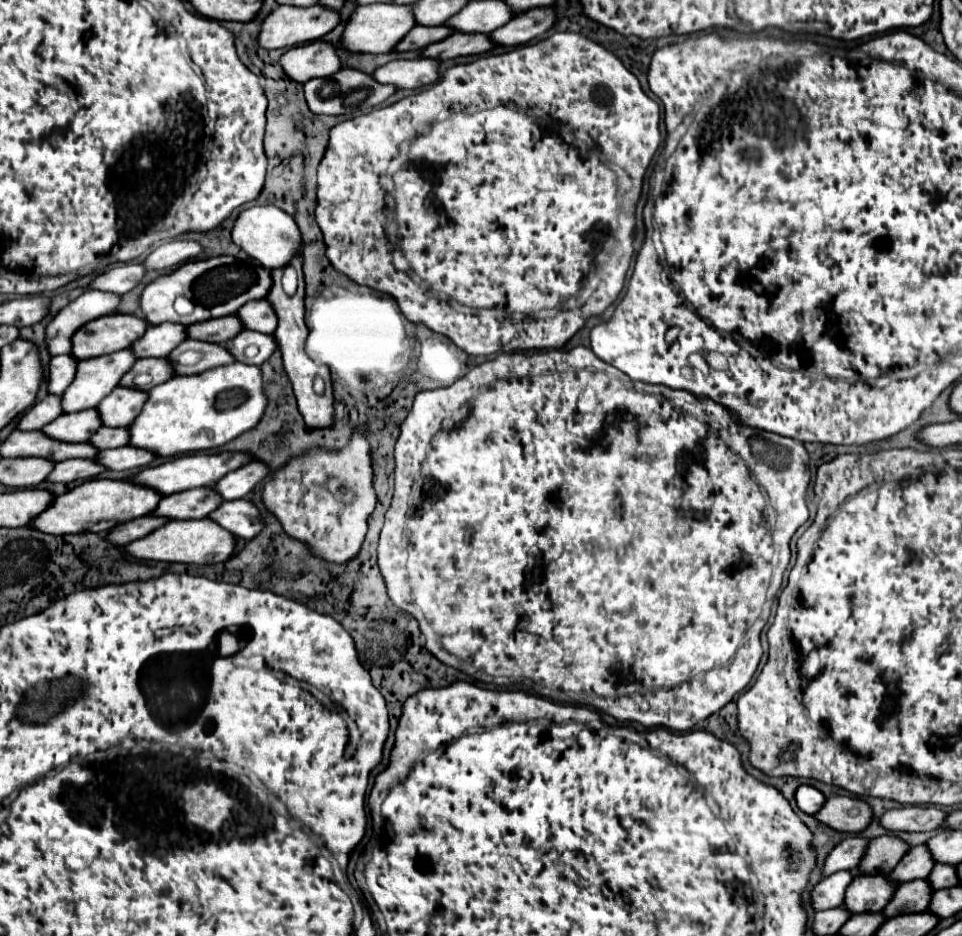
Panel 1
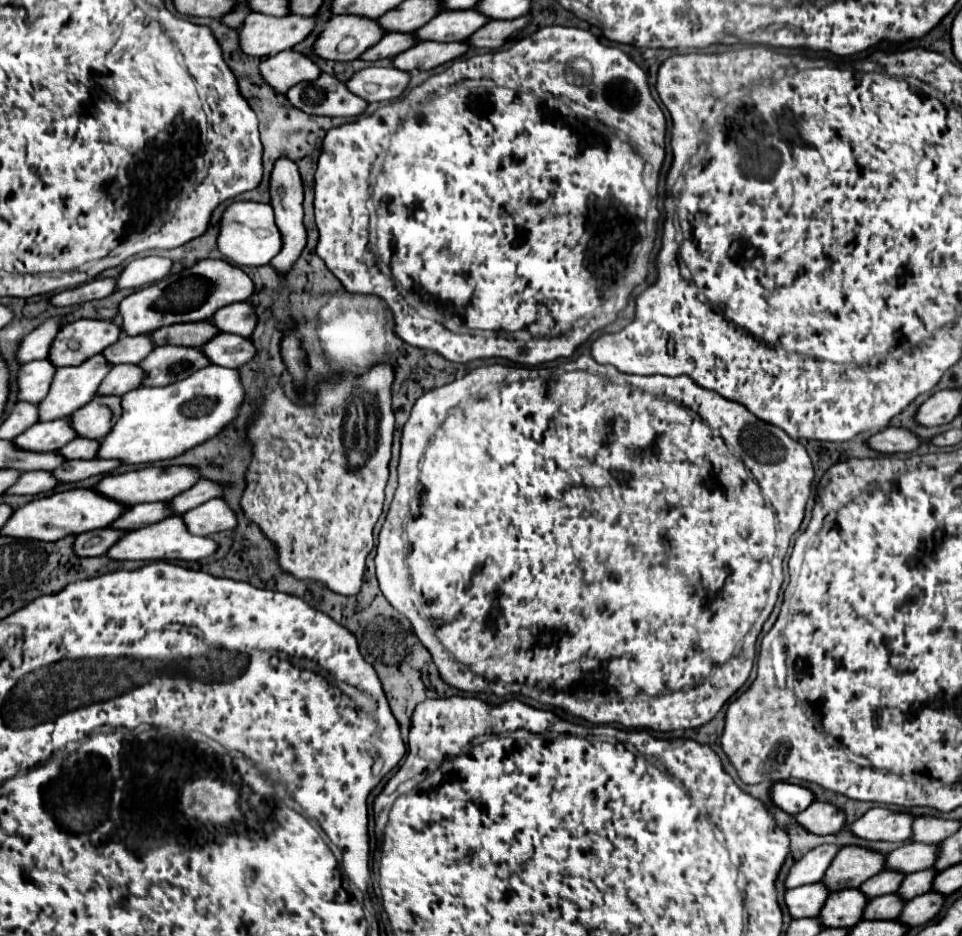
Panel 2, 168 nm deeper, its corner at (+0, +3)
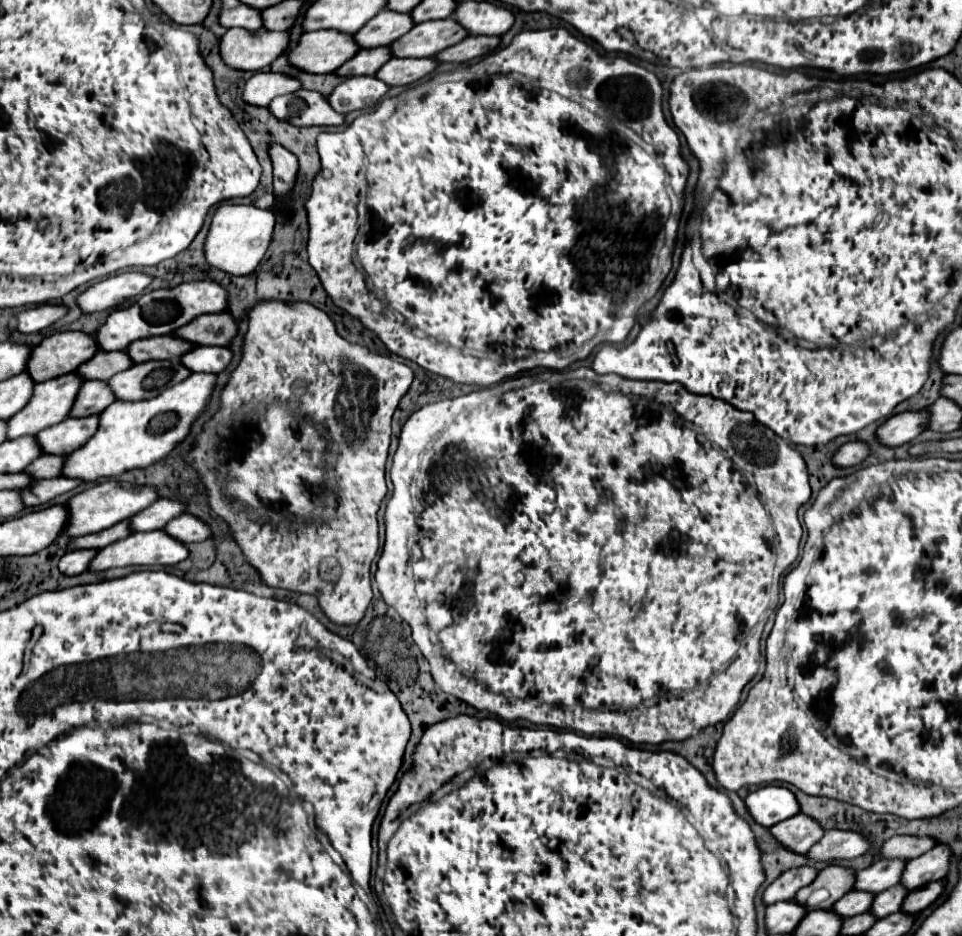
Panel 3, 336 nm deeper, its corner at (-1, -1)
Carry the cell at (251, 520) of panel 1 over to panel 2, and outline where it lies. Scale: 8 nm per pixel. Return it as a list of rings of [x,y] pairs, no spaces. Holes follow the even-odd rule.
[[[219,497],[187,511],[183,515],[183,521],[185,521],[185,527],[189,527],[189,533],[205,535],[205,537],[225,529],[233,529],[237,525],[235,513]]]

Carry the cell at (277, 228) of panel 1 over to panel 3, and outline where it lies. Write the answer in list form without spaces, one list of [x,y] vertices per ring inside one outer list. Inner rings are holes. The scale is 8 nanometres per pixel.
[[[220,205],[212,217],[206,237],[206,259],[212,267],[218,267],[230,275],[250,275],[266,257],[276,225],[276,213],[272,209],[260,209],[254,205]]]

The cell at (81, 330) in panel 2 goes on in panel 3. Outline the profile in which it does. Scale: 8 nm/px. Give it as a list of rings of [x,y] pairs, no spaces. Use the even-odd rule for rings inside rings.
[[[82,331],[54,333],[34,347],[28,371],[40,383],[78,369],[94,353],[98,353],[98,343],[92,335]]]

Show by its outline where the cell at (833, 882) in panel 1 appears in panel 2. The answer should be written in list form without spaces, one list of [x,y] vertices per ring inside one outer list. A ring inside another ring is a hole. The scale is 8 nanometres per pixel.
[[[819,881],[819,883],[801,885],[785,891],[783,901],[793,919],[803,919],[803,917],[817,917],[827,895],[829,895],[827,887]]]

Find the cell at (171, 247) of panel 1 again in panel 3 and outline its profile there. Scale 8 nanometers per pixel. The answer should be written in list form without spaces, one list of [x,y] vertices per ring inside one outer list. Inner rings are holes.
[[[142,271],[120,273],[120,275],[94,283],[90,289],[86,289],[78,297],[78,303],[84,313],[112,309],[112,307],[126,303],[132,297],[138,297],[152,281],[154,281],[154,277],[148,273],[142,273]]]

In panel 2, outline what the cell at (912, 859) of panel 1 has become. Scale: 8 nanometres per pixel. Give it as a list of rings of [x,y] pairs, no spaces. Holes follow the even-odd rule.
[[[881,871],[877,873],[875,877],[871,877],[869,881],[865,881],[859,889],[861,893],[865,893],[865,897],[873,899],[873,897],[879,897],[879,895],[887,895],[887,893],[895,893],[903,881],[903,873],[897,873],[897,871]]]

